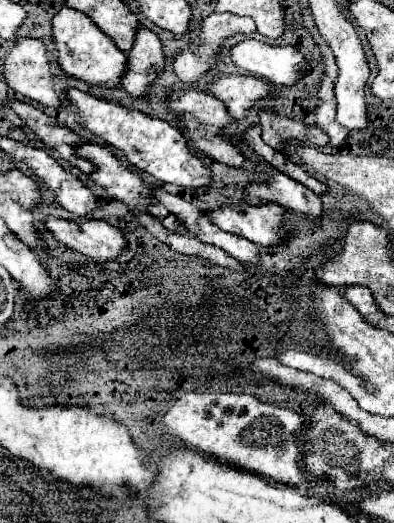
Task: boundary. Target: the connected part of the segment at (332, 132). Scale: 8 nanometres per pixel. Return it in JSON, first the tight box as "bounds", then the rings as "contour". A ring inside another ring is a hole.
{"bounds":[310,28,350,146],"contour":[[[314,28],[314,30],[310,30],[310,32],[312,32],[316,44],[322,46],[320,52],[322,52],[324,64],[326,64],[326,78],[324,78],[324,82],[322,82],[322,86],[320,86],[320,94],[318,94],[318,100],[320,100],[320,102],[318,102],[316,110],[314,110],[314,112],[316,112],[316,124],[330,136],[330,144],[332,144],[332,146],[340,146],[340,144],[346,140],[346,136],[350,134],[350,130],[344,128],[344,126],[340,126],[340,124],[336,122],[334,84],[336,84],[336,76],[338,76],[338,66],[336,66],[336,60],[334,60],[332,50],[328,48],[328,44],[322,42],[318,30]]]}

